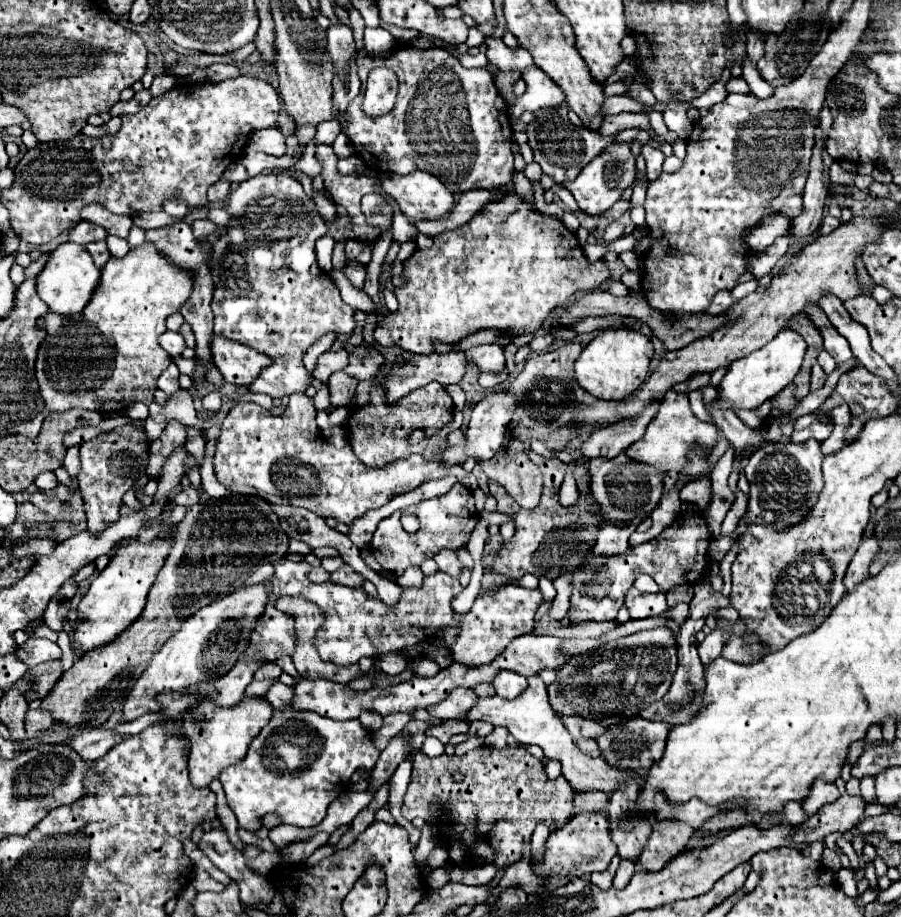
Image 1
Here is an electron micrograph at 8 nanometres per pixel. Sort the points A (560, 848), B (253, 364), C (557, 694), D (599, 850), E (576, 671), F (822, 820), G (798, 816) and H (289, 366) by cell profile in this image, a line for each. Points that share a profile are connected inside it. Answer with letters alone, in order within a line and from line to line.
A D
B
C E
F
G
H

